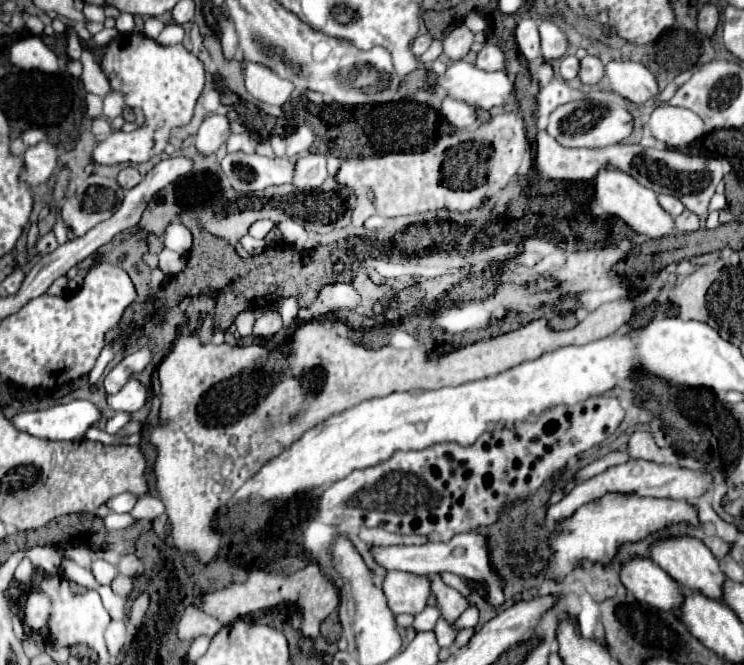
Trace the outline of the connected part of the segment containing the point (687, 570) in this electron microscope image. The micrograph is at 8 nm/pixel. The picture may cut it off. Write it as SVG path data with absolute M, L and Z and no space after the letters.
M684 536L684 538L672 538L672 540L656 542L650 548L650 558L662 570L666 570L682 588L702 592L704 596L710 596L712 600L722 600L722 584L726 582L726 574L720 570L714 554L698 538Z

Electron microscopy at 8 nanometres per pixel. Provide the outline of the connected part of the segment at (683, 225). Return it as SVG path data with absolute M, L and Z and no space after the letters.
M684 210L680 216L674 218L674 222L676 222L678 232L682 232L682 234L686 234L686 232L696 232L696 230L700 228L698 216L694 216L694 212L690 212L690 210Z

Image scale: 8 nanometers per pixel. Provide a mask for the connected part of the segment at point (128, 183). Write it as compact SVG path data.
M128 166L128 168L120 170L120 174L118 174L118 184L120 184L124 190L134 188L140 180L142 180L142 174L140 174L134 166Z

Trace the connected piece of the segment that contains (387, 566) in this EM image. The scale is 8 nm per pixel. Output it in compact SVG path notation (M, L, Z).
M456 534L452 540L448 542L426 542L420 546L386 546L386 548L378 548L378 546L370 546L370 554L374 558L374 562L378 566L382 566L384 570L402 570L402 572L410 572L410 574L418 574L418 576L426 576L426 574L440 574L440 572L452 572L458 574L466 580L472 582L486 582L488 584L488 602L498 610L504 604L504 594L502 594L502 586L500 586L500 578L496 576L496 572L490 568L488 562L488 550L486 550L486 538L480 534Z

